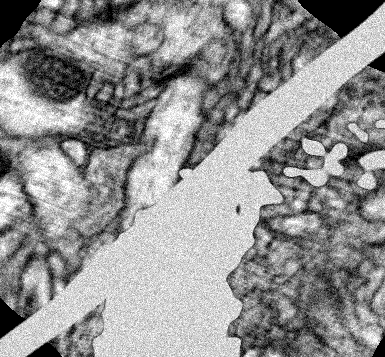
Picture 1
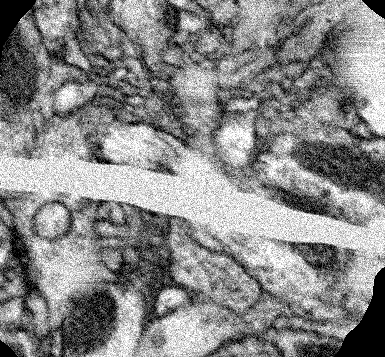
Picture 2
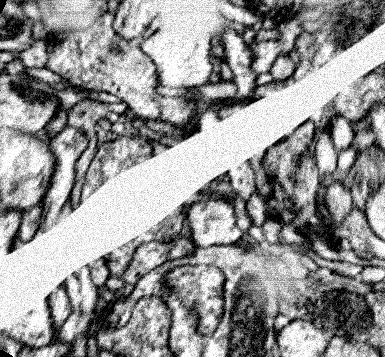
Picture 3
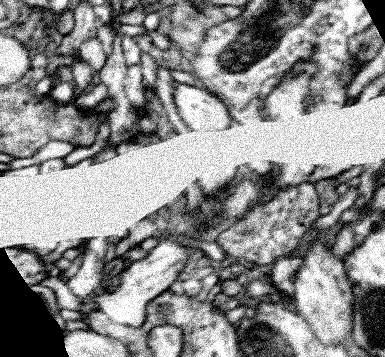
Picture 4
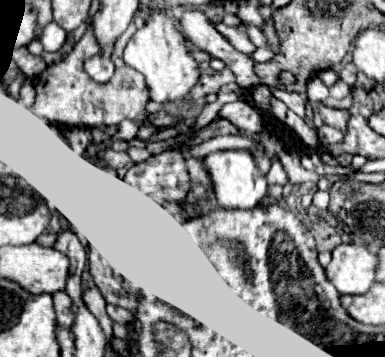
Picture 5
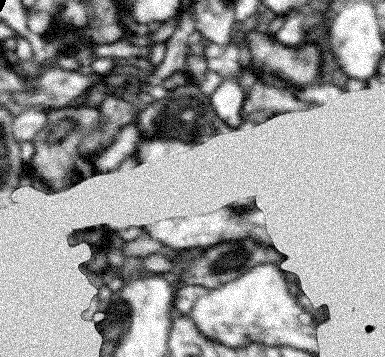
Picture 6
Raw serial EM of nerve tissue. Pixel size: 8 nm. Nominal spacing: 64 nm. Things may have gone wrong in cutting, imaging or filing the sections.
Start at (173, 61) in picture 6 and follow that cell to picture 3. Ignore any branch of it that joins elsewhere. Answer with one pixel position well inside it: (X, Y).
(339, 203)

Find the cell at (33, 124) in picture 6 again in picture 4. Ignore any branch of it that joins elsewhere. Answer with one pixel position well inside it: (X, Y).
(81, 284)

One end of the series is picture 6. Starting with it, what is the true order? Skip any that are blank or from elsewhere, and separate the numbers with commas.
6, 1, 2, 4, 5, 3

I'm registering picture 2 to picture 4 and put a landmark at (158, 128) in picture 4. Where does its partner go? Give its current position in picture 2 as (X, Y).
(186, 117)

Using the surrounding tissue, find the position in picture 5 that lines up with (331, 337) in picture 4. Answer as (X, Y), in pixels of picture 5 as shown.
(11, 255)

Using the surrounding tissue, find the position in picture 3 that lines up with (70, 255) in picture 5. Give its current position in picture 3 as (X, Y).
(68, 163)

